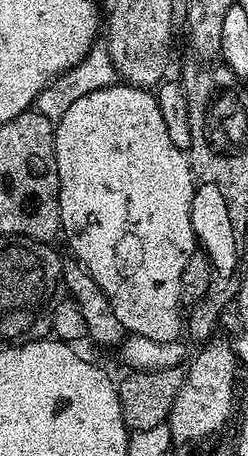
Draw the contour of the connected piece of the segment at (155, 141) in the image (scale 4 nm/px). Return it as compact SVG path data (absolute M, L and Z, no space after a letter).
M113 84L84 94L82 100L74 100L70 108L55 123L56 128L56 163L58 164L58 180L60 181L60 228L62 238L68 241L72 249L71 257L84 266L94 280L98 280L98 288L106 292L106 300L110 300L110 308L114 308L114 316L124 325L128 334L146 336L146 340L155 342L175 342L182 334L182 303L180 285L182 271L186 268L186 260L197 253L198 239L192 227L192 191L194 179L189 155L179 150L166 133L166 124L162 121L162 112L156 103L155 93L151 89L127 84Z

